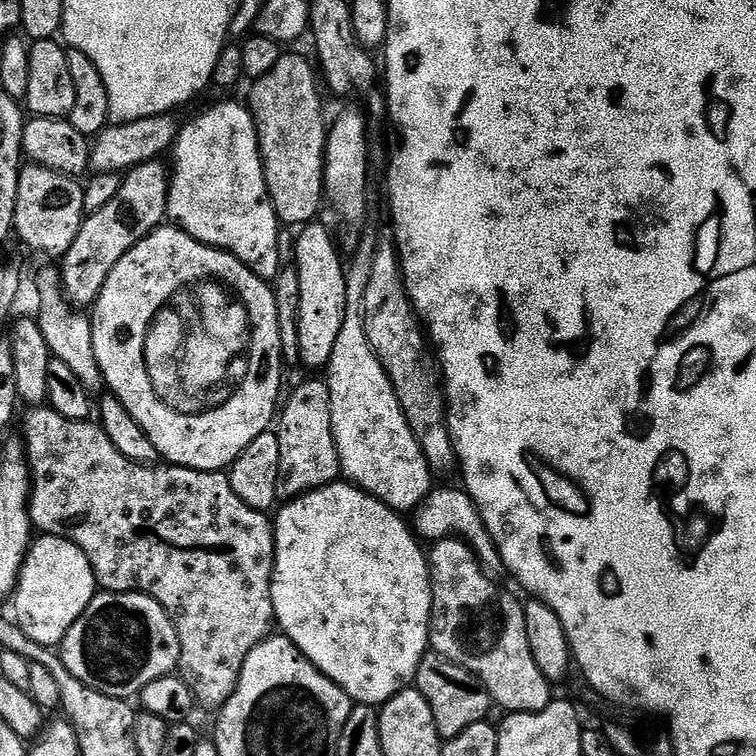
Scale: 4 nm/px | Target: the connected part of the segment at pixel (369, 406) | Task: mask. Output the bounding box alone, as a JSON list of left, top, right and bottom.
[326,230,434,514]

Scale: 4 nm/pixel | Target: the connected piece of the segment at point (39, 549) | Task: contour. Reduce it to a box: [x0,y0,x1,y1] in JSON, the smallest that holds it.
[14,534,96,648]

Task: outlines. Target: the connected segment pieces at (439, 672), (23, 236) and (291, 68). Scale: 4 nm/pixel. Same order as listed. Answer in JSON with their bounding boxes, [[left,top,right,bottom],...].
[[414,654,494,741],[15,163,84,258],[246,54,326,226]]

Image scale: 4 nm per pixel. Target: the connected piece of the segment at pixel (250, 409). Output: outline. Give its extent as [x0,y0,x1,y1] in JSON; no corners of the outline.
[90,226,280,472]

